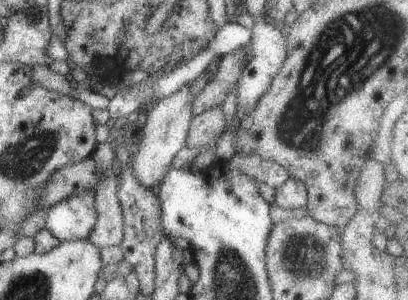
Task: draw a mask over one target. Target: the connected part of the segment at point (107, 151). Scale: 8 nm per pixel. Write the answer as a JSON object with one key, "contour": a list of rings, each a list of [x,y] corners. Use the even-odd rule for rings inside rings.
{"contour":[[[108,142],[98,143],[92,156],[97,160],[99,168],[101,168],[101,178],[99,178],[99,184],[95,188],[95,210],[97,210],[97,224],[93,228],[93,232],[89,234],[88,240],[93,242],[100,250],[103,248],[109,248],[109,246],[120,247],[121,240],[123,240],[125,227],[123,224],[123,214],[119,200],[117,197],[117,165],[115,165],[115,154],[111,144]]]}

